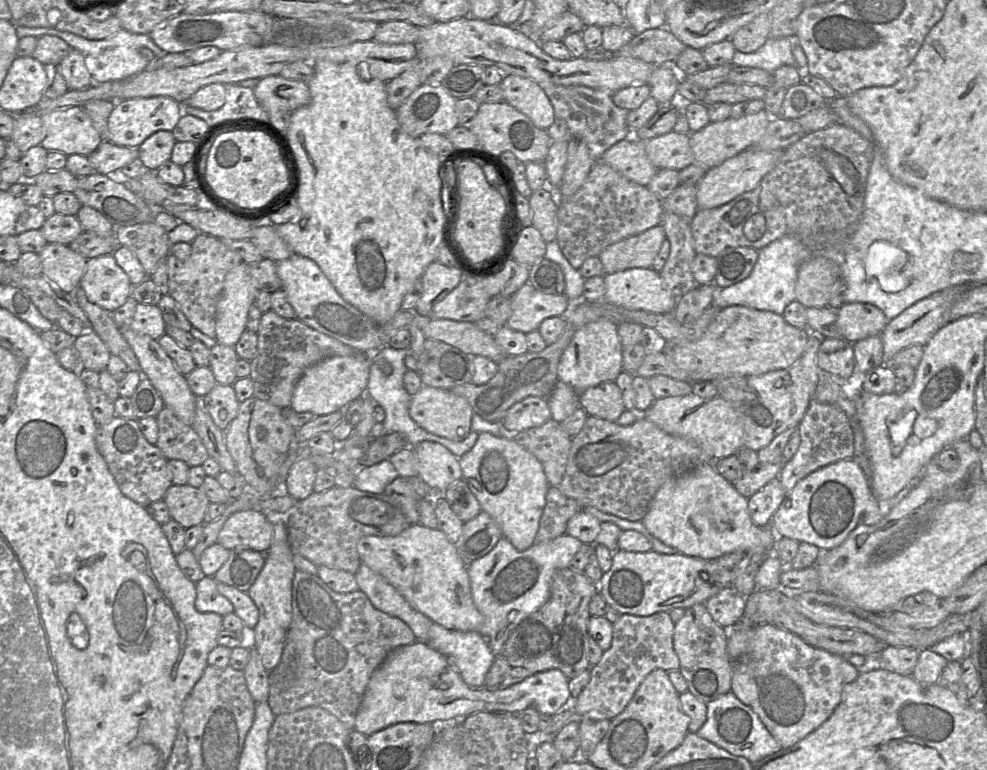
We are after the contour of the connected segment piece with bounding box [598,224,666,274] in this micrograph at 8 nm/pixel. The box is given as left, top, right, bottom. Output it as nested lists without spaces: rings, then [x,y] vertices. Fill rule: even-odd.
[[[659,224],[607,246],[598,255],[604,273],[611,274],[629,268],[652,268],[665,239],[665,231]]]

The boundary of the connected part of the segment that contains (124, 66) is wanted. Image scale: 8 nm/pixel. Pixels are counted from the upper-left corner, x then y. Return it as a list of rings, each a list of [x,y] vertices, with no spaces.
[[[16,25],[16,33],[19,39],[25,36],[40,37],[42,35],[52,35],[61,38],[71,48],[83,54],[85,65],[91,74],[94,84],[124,80],[147,69],[151,62],[141,54],[142,48],[150,49],[157,58],[165,55],[165,52],[154,43],[149,34],[136,34],[123,28],[113,36],[102,40],[89,40],[71,32],[59,31],[47,27],[29,28]]]

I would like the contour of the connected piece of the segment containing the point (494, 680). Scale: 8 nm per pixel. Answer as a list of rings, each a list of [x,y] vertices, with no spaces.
[[[572,567],[555,571],[550,596],[536,612],[521,621],[510,633],[501,651],[486,674],[484,687],[502,690],[525,678],[549,669],[558,669],[568,678],[574,678],[591,665],[587,657],[589,603],[598,591],[584,571]]]

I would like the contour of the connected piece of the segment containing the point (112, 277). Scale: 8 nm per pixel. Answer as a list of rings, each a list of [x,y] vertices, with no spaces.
[[[113,254],[87,259],[79,287],[89,302],[109,312],[122,306],[133,288]]]

